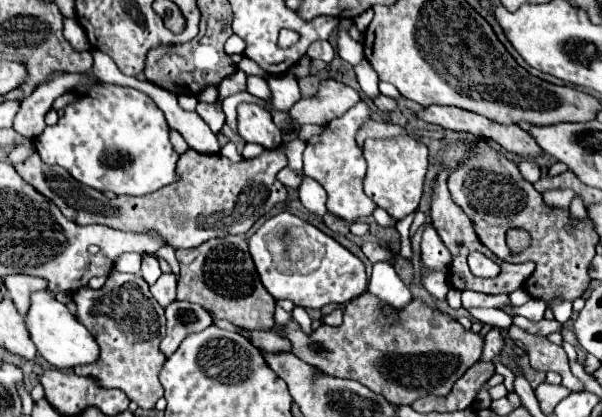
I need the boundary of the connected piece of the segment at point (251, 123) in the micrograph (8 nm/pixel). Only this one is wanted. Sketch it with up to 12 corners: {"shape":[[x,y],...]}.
{"shape":[[256,103],[238,105],[238,135],[264,149],[282,143],[272,115]]}

